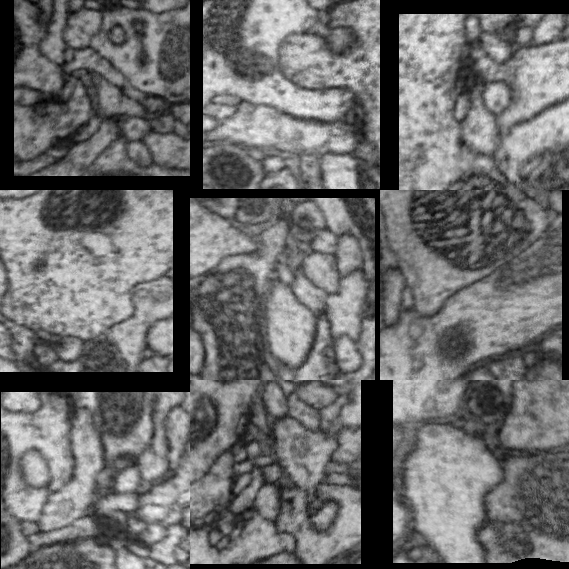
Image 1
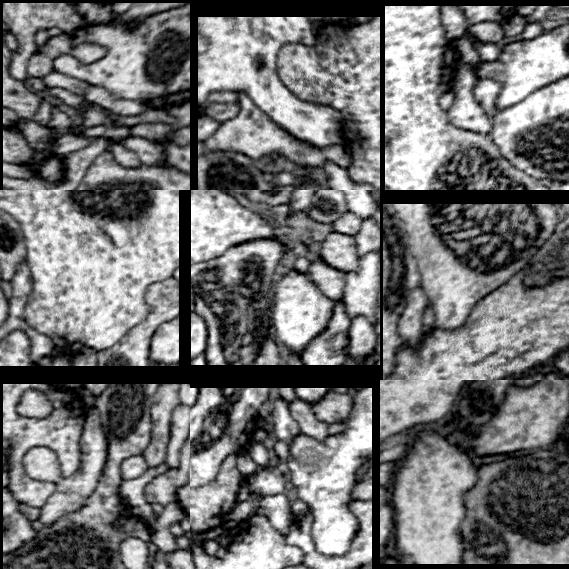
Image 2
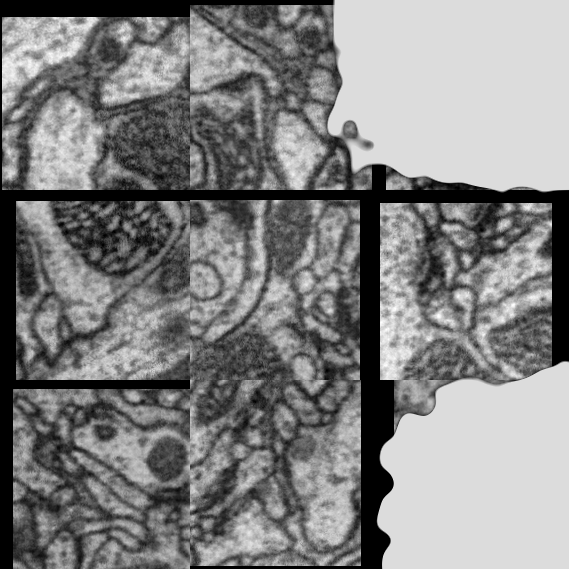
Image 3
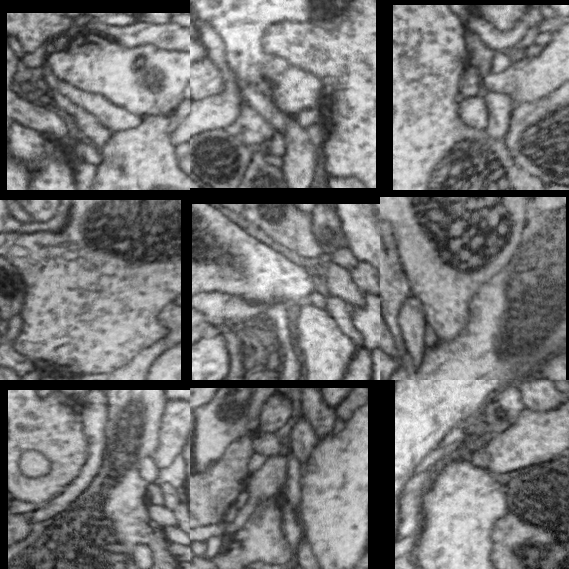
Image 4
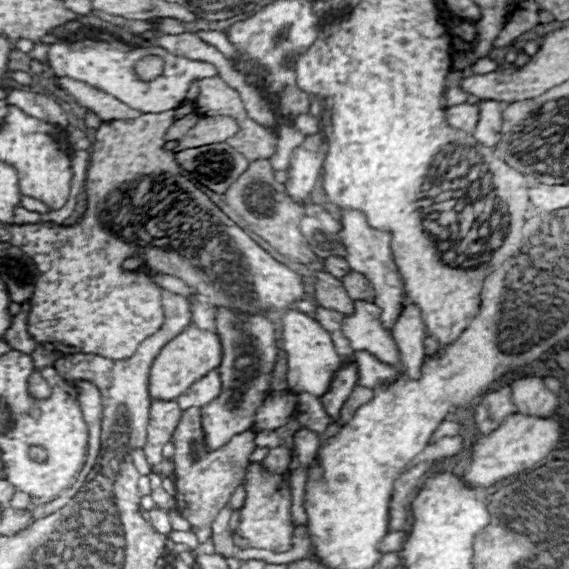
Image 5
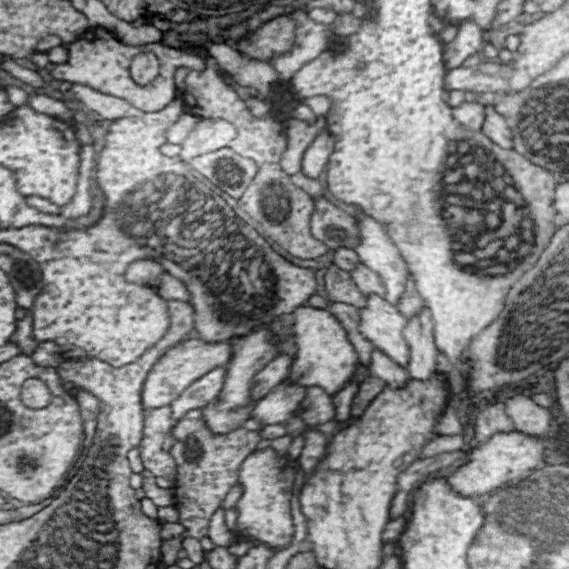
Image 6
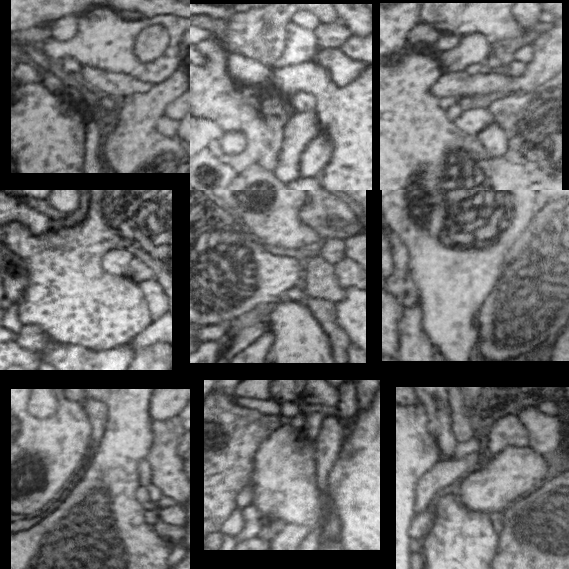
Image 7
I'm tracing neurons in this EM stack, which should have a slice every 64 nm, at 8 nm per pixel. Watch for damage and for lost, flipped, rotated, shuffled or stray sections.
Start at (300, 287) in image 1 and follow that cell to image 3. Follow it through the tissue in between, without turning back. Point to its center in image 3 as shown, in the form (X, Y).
(320, 115)

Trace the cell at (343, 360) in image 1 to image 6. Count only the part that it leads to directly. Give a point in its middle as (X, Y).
(385, 369)

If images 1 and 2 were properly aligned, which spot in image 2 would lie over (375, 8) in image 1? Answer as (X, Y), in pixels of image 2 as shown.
(357, 33)

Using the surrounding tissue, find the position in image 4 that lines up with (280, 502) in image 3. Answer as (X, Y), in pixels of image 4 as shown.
(290, 517)

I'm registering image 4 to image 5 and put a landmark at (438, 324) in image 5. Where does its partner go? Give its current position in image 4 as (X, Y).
(438, 326)

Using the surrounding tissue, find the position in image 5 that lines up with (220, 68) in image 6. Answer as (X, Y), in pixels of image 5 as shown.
(232, 71)

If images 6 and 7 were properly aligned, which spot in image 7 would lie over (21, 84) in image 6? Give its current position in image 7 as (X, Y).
(23, 59)

